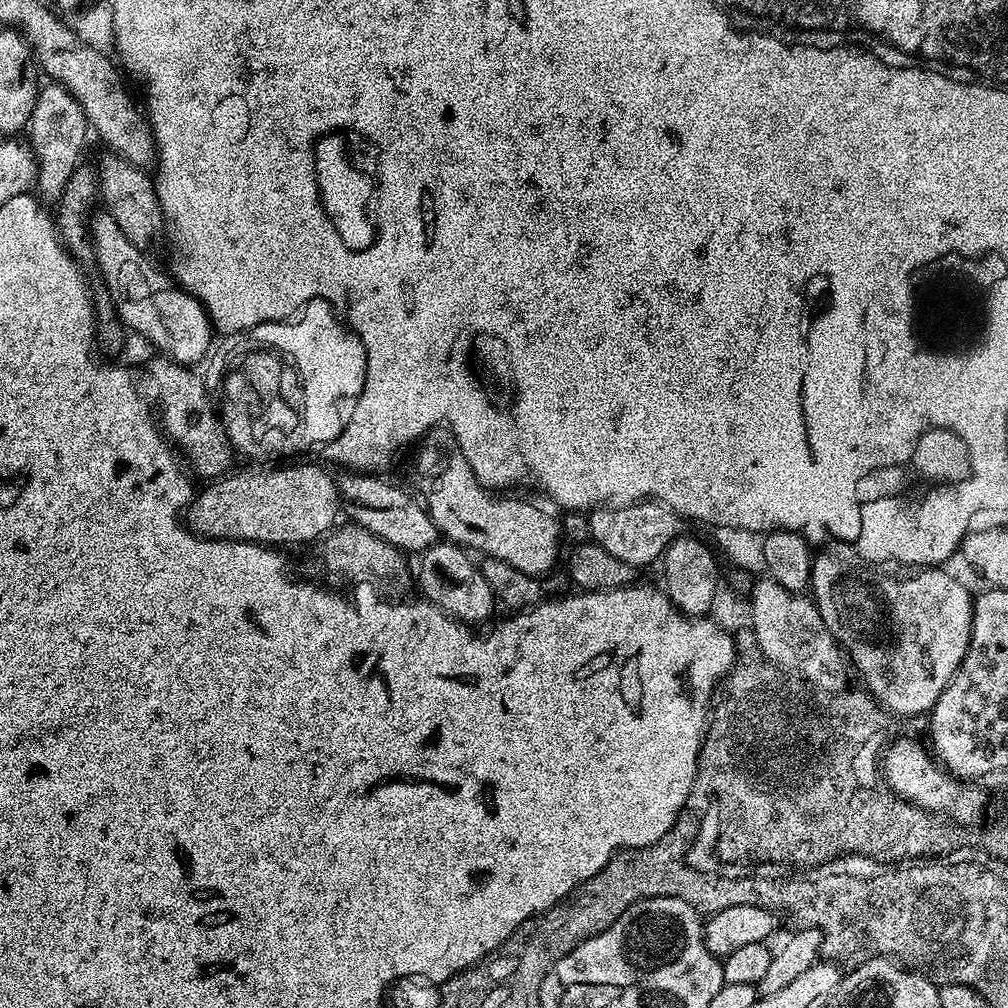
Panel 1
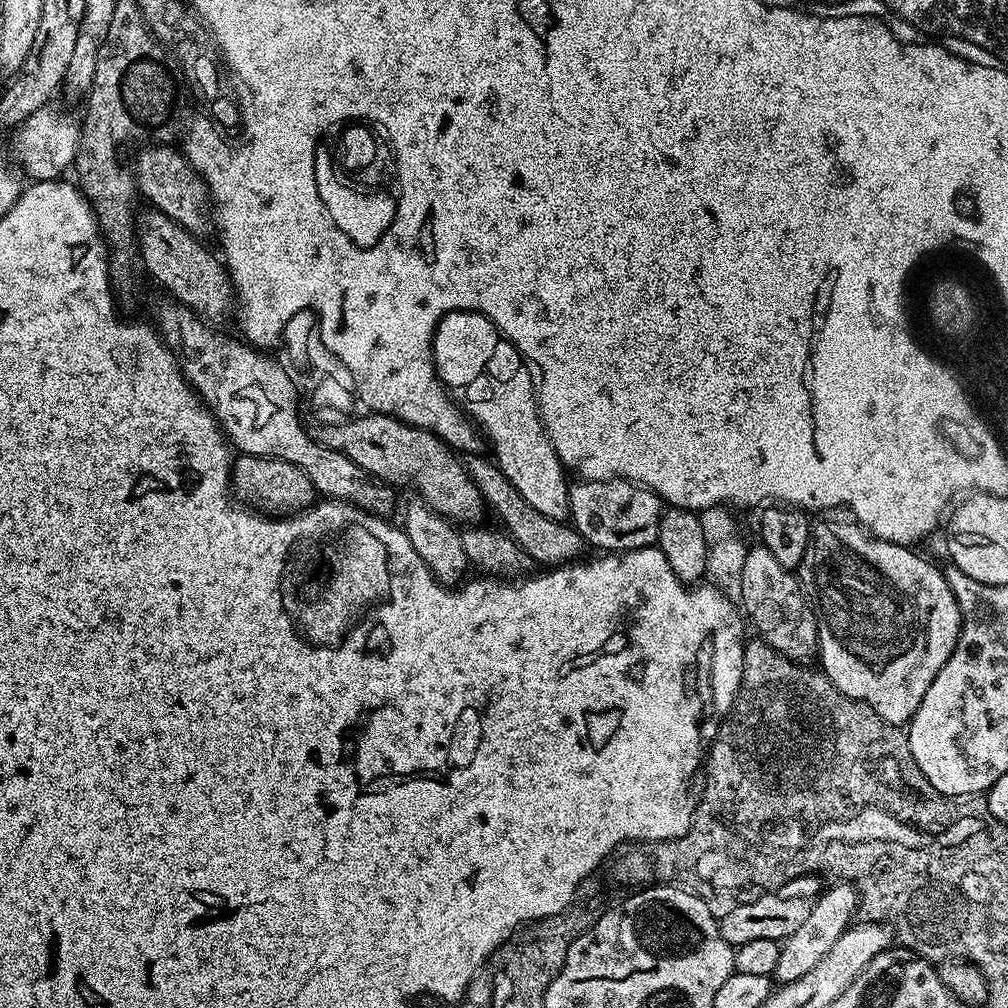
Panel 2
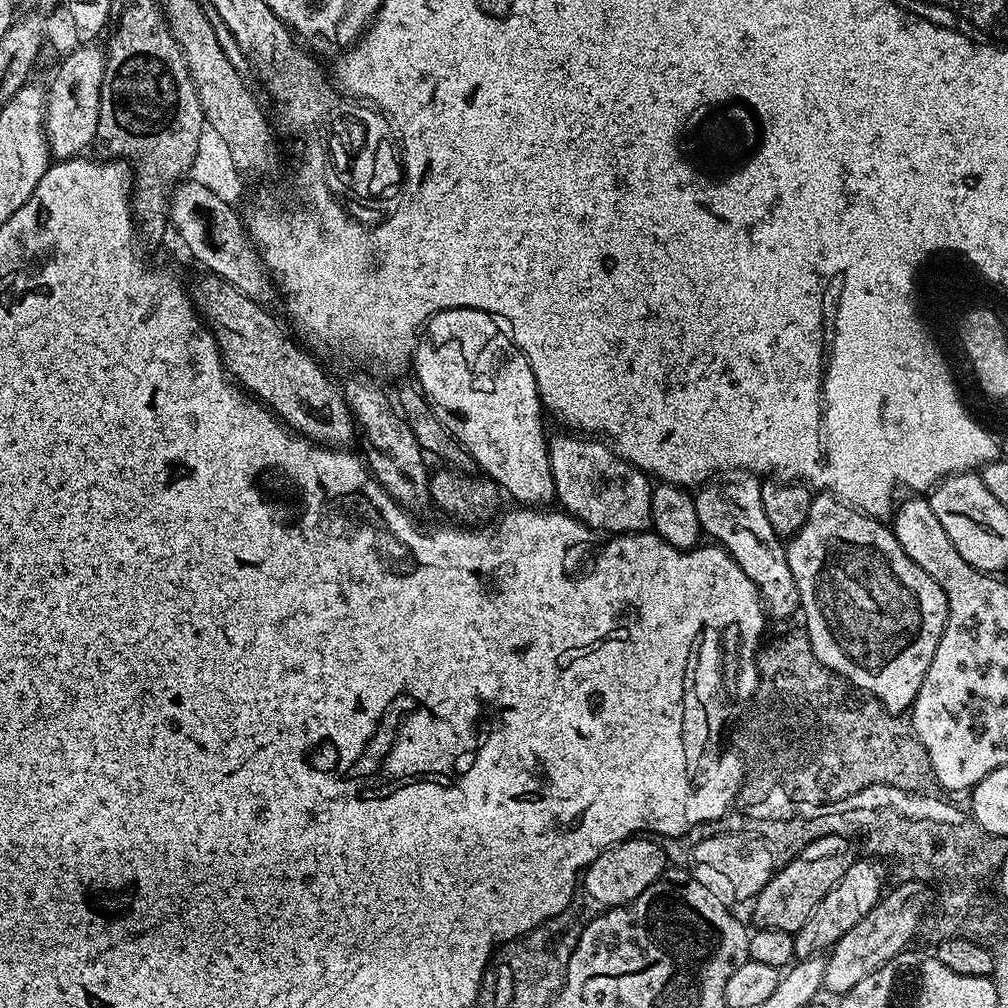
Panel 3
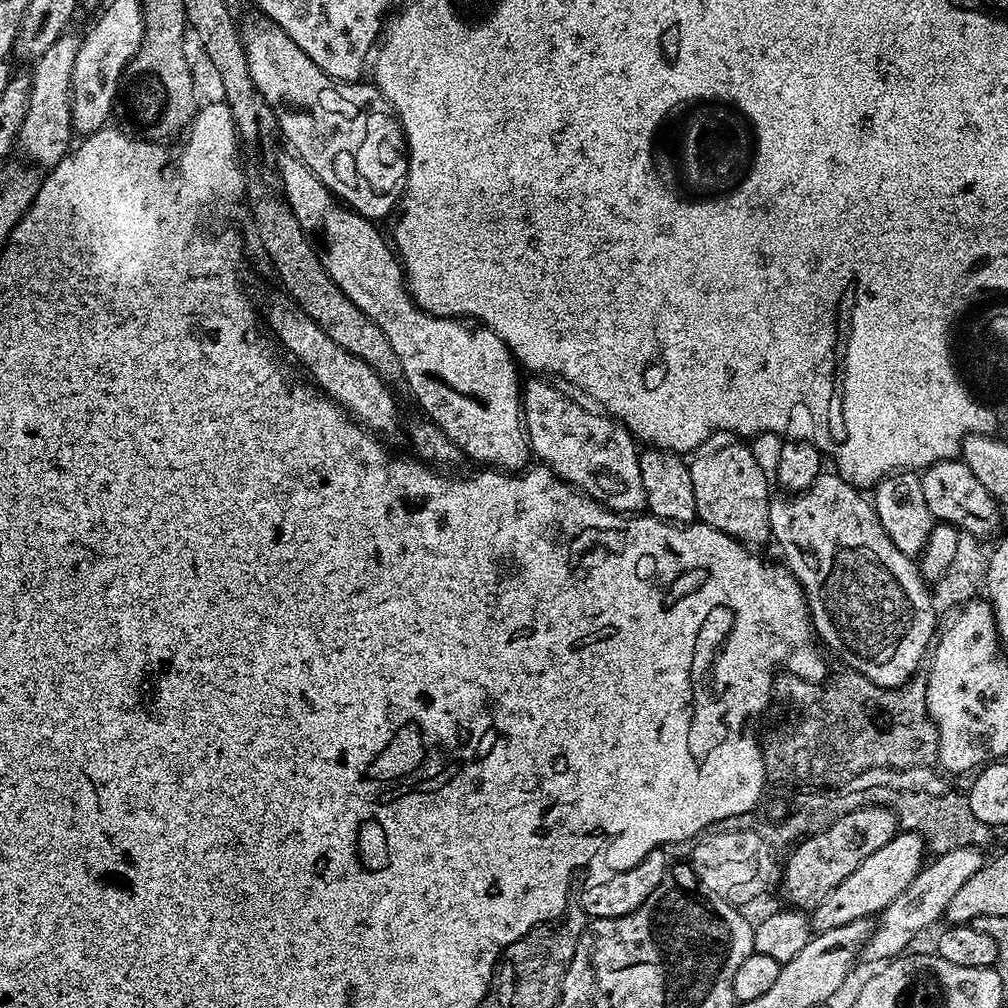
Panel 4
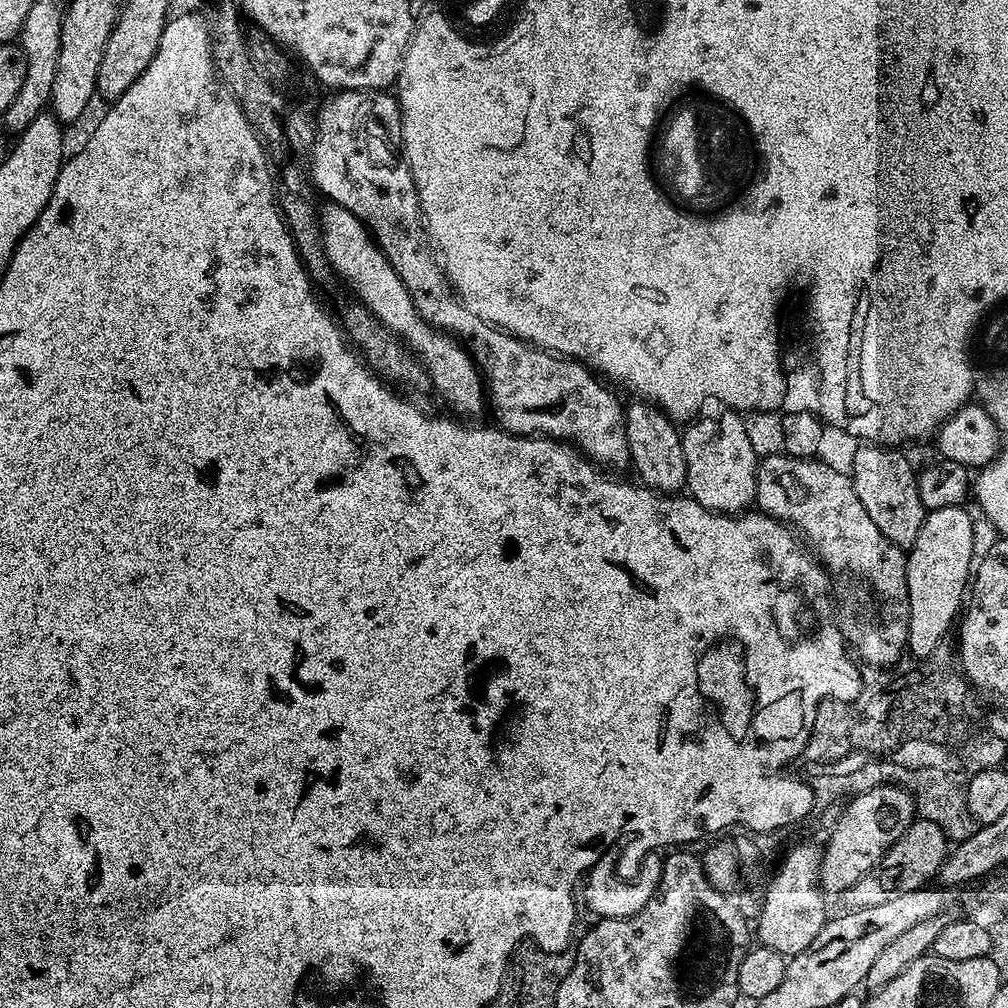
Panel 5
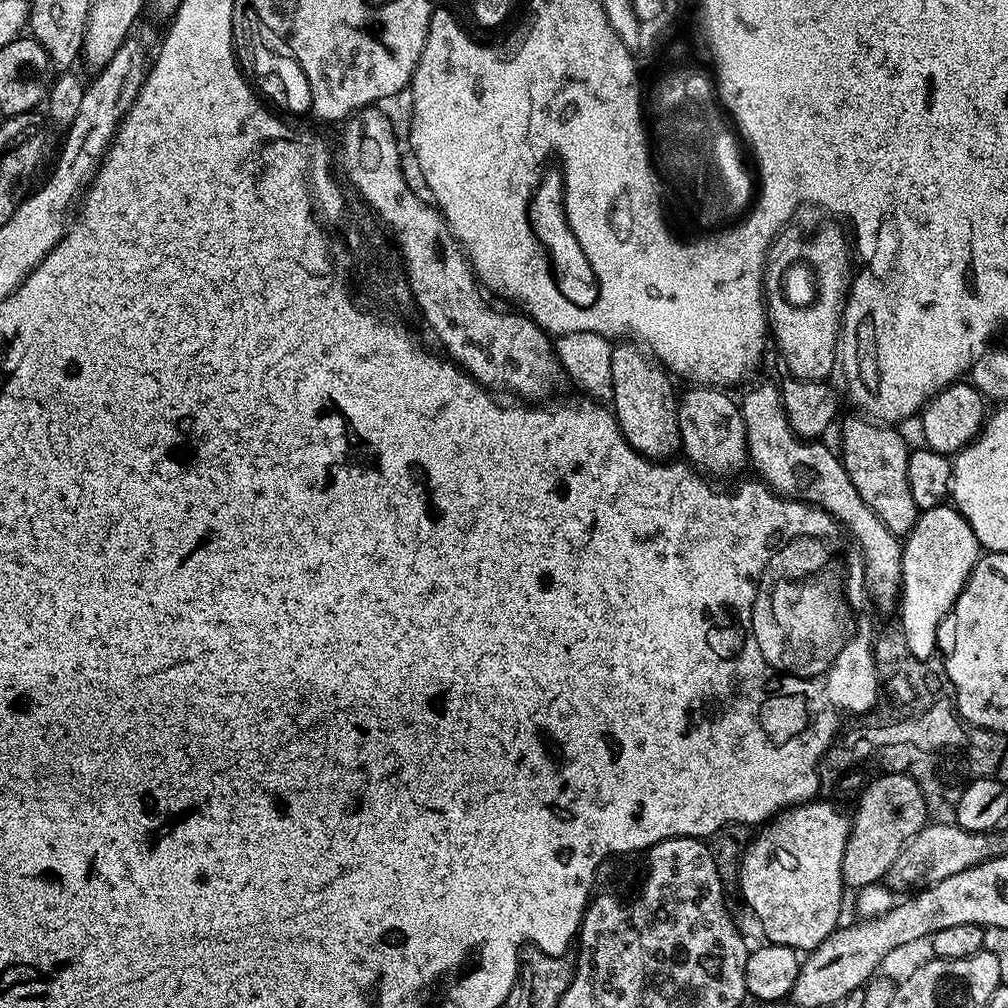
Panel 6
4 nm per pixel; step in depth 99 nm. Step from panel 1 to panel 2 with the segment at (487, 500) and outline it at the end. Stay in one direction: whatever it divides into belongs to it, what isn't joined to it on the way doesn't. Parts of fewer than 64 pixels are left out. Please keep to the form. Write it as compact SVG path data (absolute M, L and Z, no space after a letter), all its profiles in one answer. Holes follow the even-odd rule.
M363 415L353 420L336 420L333 424L322 425L314 432L315 440L322 447L344 454L350 462L356 463L369 476L375 476L385 485L404 484L409 480L420 491L417 492L419 499L425 500L449 522L479 521L476 519L486 512L486 505L470 478L465 461L431 428L416 428L394 416Z

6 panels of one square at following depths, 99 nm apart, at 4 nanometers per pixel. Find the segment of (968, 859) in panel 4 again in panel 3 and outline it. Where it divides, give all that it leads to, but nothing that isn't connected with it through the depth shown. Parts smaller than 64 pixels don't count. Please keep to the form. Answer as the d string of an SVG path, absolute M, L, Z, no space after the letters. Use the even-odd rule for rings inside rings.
M905 880L897 883L897 888L885 891L880 901L858 922L858 926L852 927L847 934L842 934L838 942L831 949L824 962L824 988L827 991L843 994L849 992L862 978L874 974L890 958L905 951L916 931L921 931L922 917L925 915L924 907L928 904L928 892L919 880Z

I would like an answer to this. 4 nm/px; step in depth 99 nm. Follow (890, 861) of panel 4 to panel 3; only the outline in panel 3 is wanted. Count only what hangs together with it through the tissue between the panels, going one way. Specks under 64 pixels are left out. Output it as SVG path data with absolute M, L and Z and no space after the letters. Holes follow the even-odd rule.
M857 858L850 866L850 870L846 870L846 874L838 878L830 894L826 894L826 898L822 898L822 902L814 906L814 914L806 918L806 926L802 926L802 930L795 932L792 937L796 960L805 960L811 956L827 953L838 942L838 938L842 938L842 934L847 934L852 927L858 926L858 922L862 922L862 918L866 918L866 914L874 910L886 885L884 885L884 876L880 873L878 866L880 864L875 859L872 860Z

